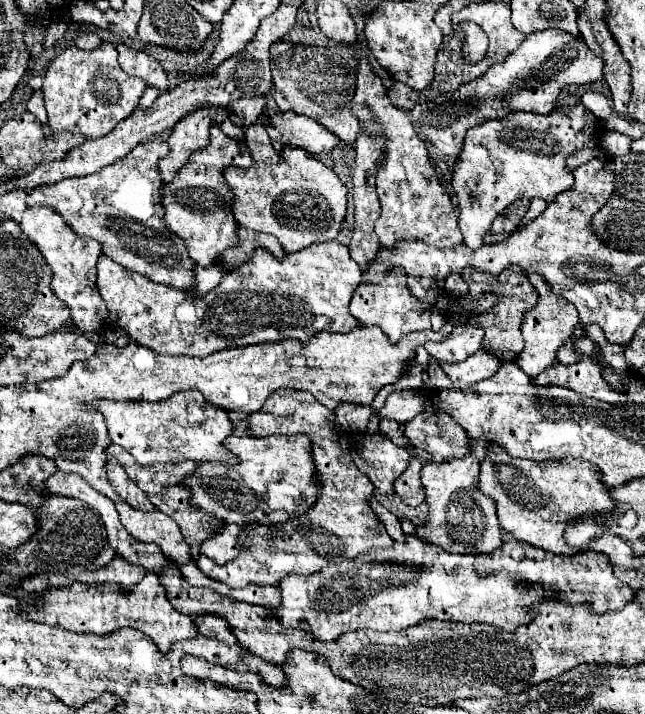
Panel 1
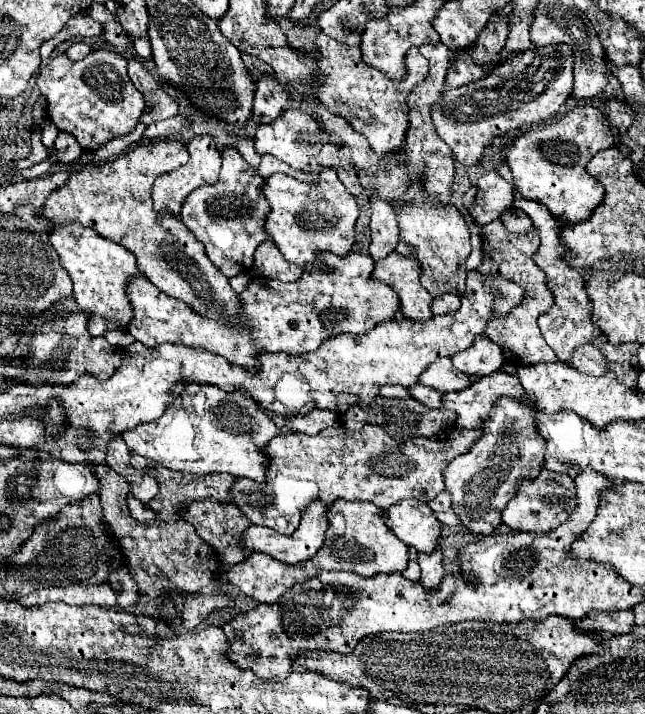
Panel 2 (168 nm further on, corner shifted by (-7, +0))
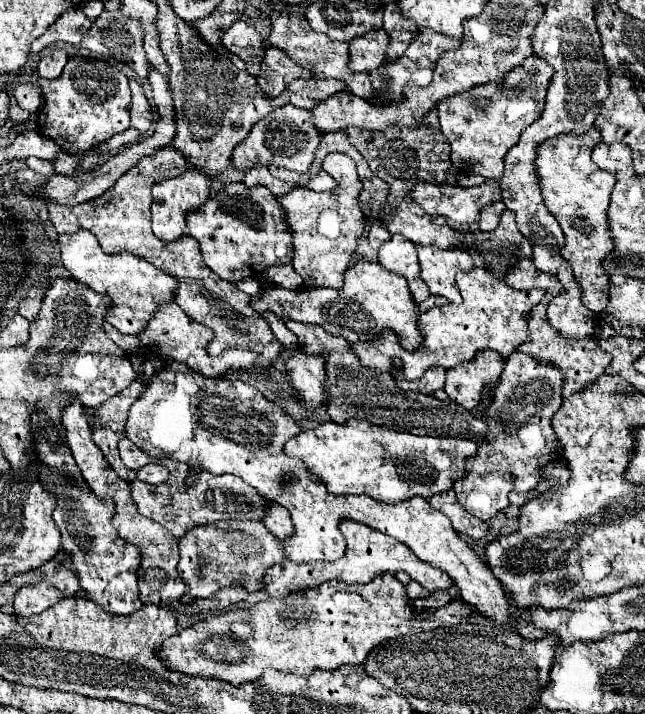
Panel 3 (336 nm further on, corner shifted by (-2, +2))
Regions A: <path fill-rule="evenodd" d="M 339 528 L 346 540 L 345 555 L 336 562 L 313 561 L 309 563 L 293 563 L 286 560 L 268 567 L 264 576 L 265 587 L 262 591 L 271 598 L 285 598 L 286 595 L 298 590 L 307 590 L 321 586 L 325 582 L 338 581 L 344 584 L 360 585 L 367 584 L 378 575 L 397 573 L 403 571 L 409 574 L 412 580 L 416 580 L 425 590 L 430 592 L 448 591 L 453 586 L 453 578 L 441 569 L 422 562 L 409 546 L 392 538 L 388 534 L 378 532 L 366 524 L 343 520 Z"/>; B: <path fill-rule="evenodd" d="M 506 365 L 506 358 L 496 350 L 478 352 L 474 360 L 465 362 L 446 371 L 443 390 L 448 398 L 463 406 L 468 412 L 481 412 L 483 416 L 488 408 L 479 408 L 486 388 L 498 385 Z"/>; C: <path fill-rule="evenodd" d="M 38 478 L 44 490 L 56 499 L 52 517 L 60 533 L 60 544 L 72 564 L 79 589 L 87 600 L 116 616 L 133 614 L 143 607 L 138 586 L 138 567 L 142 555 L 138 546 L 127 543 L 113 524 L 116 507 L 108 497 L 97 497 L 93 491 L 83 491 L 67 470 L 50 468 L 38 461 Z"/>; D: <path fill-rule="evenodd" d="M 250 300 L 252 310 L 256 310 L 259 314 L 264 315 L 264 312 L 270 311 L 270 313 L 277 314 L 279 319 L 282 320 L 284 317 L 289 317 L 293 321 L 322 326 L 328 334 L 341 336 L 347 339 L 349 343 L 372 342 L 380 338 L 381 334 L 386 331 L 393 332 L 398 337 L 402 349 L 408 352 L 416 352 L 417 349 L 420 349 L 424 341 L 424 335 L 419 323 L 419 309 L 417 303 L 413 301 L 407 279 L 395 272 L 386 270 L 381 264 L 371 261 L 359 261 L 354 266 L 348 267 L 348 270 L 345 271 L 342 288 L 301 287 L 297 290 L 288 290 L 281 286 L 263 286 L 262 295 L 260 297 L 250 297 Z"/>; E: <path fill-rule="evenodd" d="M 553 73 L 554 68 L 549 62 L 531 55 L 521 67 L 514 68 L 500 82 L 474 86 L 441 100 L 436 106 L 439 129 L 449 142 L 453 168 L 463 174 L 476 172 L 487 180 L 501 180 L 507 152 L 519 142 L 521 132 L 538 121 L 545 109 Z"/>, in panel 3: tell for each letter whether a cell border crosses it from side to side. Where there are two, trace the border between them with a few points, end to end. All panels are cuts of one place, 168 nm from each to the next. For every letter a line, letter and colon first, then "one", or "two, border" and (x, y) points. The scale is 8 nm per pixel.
A: one
B: one
C: one
D: one
E: one

